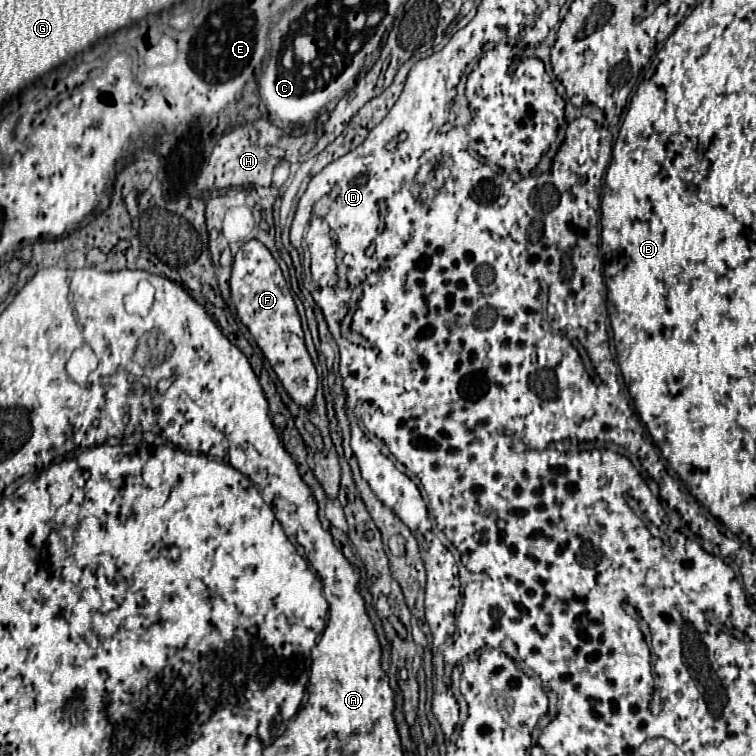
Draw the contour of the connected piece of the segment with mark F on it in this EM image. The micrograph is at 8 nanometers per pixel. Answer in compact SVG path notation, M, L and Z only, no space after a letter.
M250 239L238 249L232 263L230 289L232 289L232 303L236 307L240 321L248 327L248 331L256 339L264 357L278 375L278 380L282 381L286 393L298 407L312 409L318 387L316 367L306 351L300 315L296 311L290 289L284 281L284 275L276 259L270 255L264 243Z

